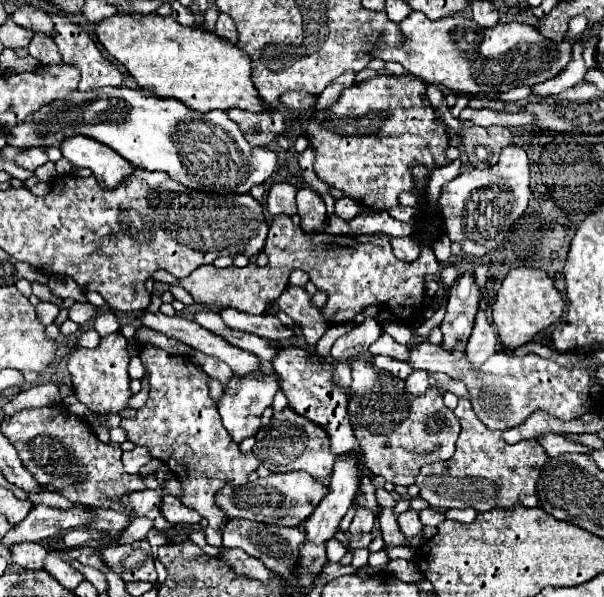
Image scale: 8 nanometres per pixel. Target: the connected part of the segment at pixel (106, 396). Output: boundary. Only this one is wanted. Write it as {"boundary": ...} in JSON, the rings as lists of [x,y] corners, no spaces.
{"boundary":[[[113,332],[109,336],[103,336],[101,344],[93,350],[77,346],[67,356],[67,370],[71,374],[75,394],[93,412],[119,414],[121,410],[127,408],[129,398],[133,396],[129,390],[131,378],[129,378],[127,366],[129,366],[129,350],[127,350],[127,340],[121,332]]]}

